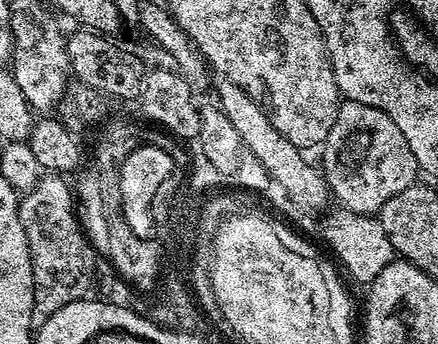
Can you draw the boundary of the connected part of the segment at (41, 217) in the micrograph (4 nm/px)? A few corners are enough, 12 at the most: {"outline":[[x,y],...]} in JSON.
{"outline":[[73,186],[20,197],[32,324],[81,300],[98,269]]}

